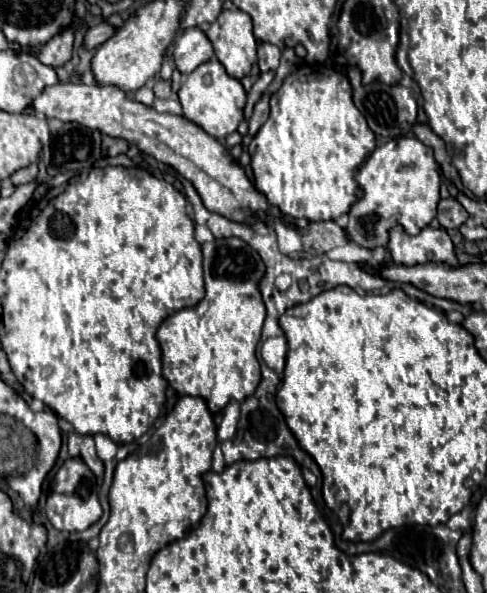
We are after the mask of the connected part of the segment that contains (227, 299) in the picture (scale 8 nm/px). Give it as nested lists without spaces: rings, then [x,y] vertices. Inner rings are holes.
[[[215,238],[203,244],[203,276],[205,276],[205,298],[193,306],[173,312],[163,320],[157,330],[157,340],[163,352],[163,376],[169,386],[181,396],[201,396],[211,412],[223,410],[231,400],[243,402],[251,396],[261,380],[259,362],[255,348],[261,338],[265,320],[265,304],[259,292],[259,280],[263,278],[265,264],[249,244],[239,238]]]

